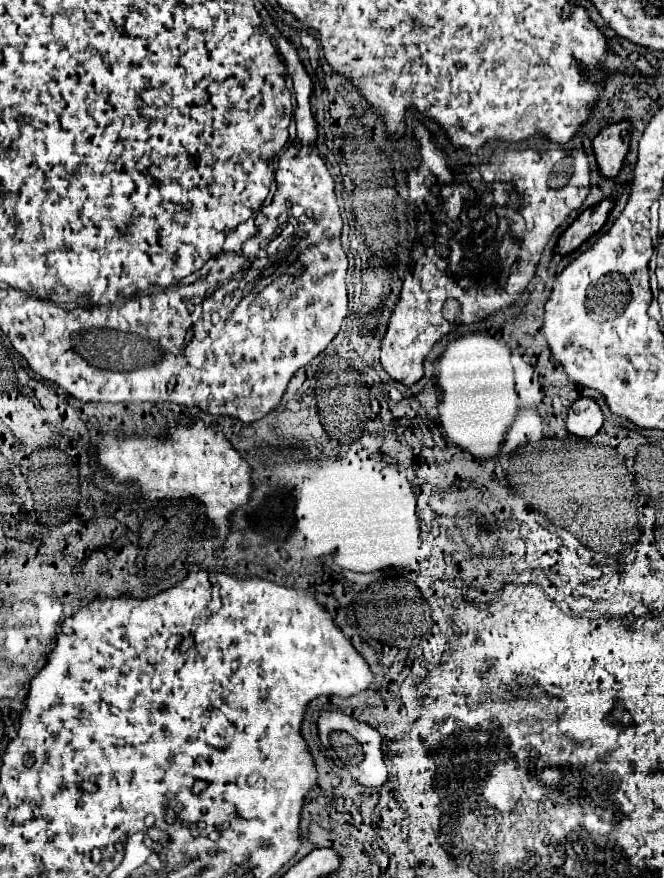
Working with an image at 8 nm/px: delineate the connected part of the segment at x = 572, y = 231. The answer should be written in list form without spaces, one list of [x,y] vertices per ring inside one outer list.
[[[603,200],[597,206],[587,208],[559,238],[557,246],[555,246],[555,254],[571,254],[573,250],[577,250],[585,240],[589,240],[595,232],[601,230],[601,226],[605,224],[609,212],[613,208],[611,200]]]

